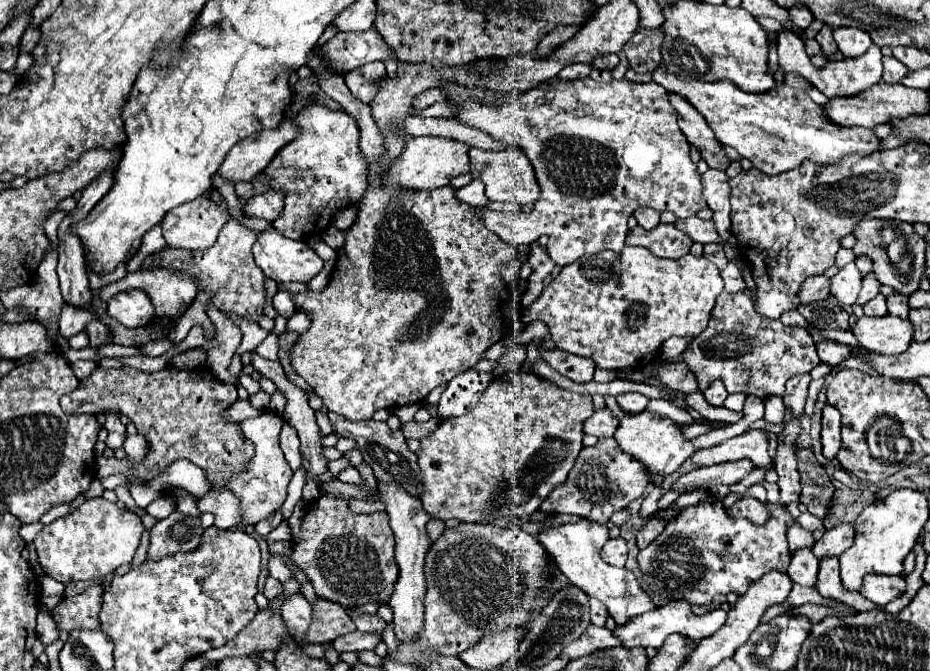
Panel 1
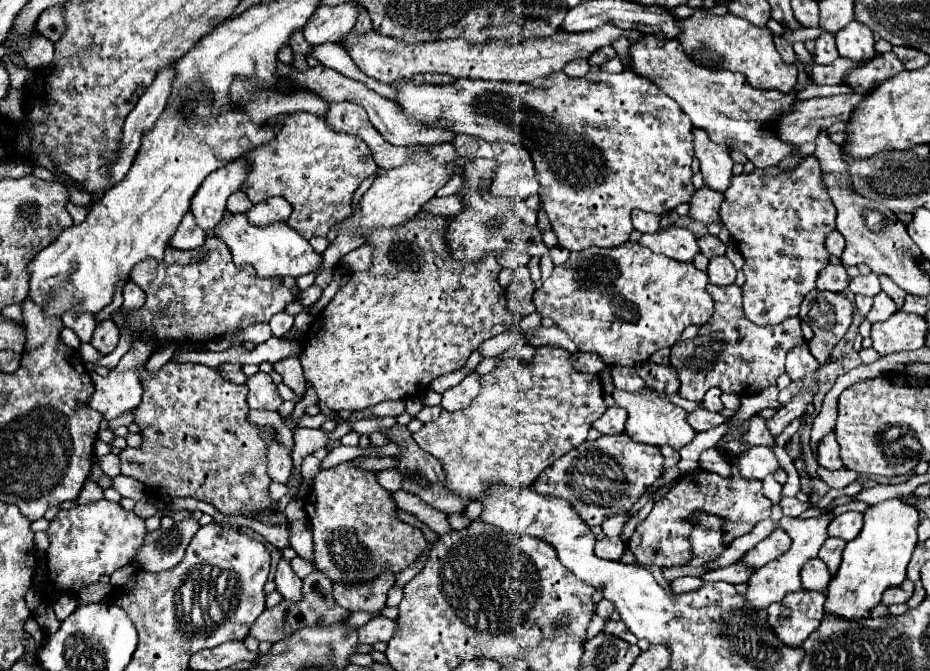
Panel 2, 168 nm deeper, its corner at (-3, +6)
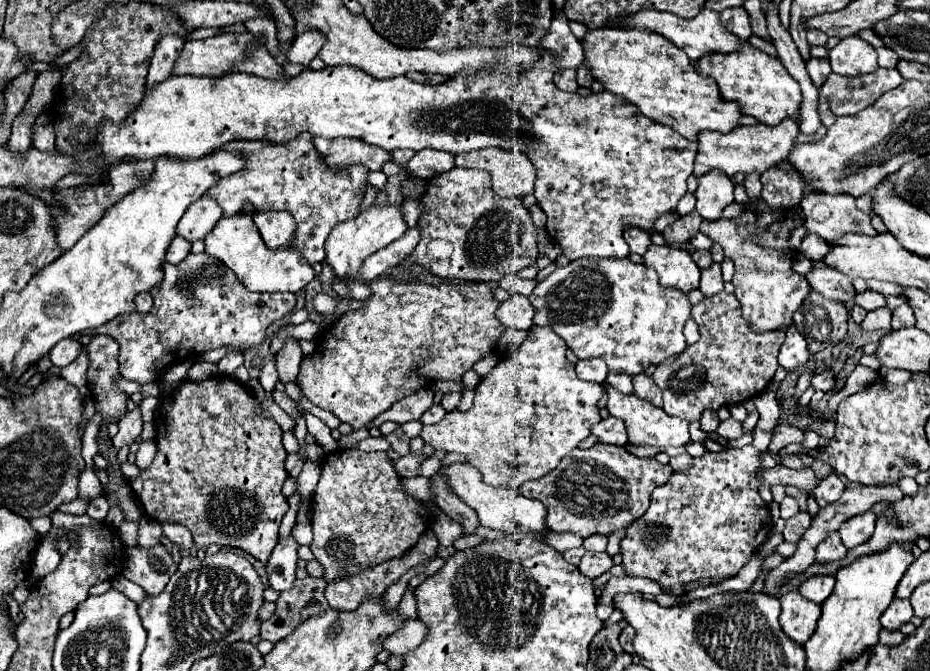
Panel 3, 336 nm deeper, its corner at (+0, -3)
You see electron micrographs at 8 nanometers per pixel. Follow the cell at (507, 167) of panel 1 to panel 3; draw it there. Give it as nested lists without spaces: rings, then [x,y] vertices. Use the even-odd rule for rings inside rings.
[[[487,148],[455,154],[457,166],[473,166],[491,172],[493,192],[501,198],[523,198],[533,194],[535,168],[523,152]]]

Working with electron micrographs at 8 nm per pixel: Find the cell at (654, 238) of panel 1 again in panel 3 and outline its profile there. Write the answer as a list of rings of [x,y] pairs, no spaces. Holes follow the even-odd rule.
[[[651,244],[649,252],[643,256],[643,262],[659,274],[663,286],[681,288],[683,292],[699,288],[699,266],[683,248]]]

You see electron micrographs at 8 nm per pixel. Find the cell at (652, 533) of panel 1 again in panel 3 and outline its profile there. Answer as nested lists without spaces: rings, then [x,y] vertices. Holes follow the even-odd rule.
[[[743,446],[743,448],[727,448],[723,452],[725,456],[717,456],[715,452],[707,452],[703,458],[695,458],[693,460],[693,466],[686,471],[674,471],[673,476],[669,478],[669,482],[665,482],[663,486],[659,486],[653,496],[651,496],[651,506],[647,508],[645,516],[641,516],[639,520],[635,520],[629,530],[627,530],[627,536],[621,540],[621,556],[623,556],[623,566],[627,570],[627,574],[631,576],[645,576],[645,578],[651,578],[655,582],[659,582],[663,588],[667,588],[671,594],[683,594],[685,592],[685,584],[693,582],[693,580],[701,580],[701,578],[713,578],[715,584],[721,582],[723,578],[727,576],[735,576],[743,564],[749,560],[751,552],[755,552],[765,540],[767,536],[771,534],[773,530],[773,520],[771,520],[771,514],[769,514],[769,508],[765,506],[765,502],[761,500],[759,496],[759,486],[761,482],[755,478],[757,476],[757,470],[761,468],[761,460],[759,460],[759,452],[753,448],[753,446]]]

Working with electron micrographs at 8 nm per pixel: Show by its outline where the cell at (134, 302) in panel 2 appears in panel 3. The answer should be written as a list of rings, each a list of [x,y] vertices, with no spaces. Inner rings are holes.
[[[141,292],[135,296],[135,310],[137,312],[149,312],[151,304],[153,304],[153,300],[151,300],[149,292]]]

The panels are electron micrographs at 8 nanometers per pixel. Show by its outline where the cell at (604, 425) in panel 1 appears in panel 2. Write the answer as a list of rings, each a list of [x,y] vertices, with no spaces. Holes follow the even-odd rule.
[[[618,405],[606,409],[606,413],[596,419],[594,429],[598,429],[602,435],[612,435],[612,433],[622,433],[624,431],[624,423],[626,423],[626,411]]]

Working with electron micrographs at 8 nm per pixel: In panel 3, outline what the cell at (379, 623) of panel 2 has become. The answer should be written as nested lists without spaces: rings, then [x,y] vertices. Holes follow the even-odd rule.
[[[407,620],[397,632],[381,640],[381,648],[391,654],[405,654],[417,648],[423,638],[425,638],[425,624],[421,624],[419,620]]]

